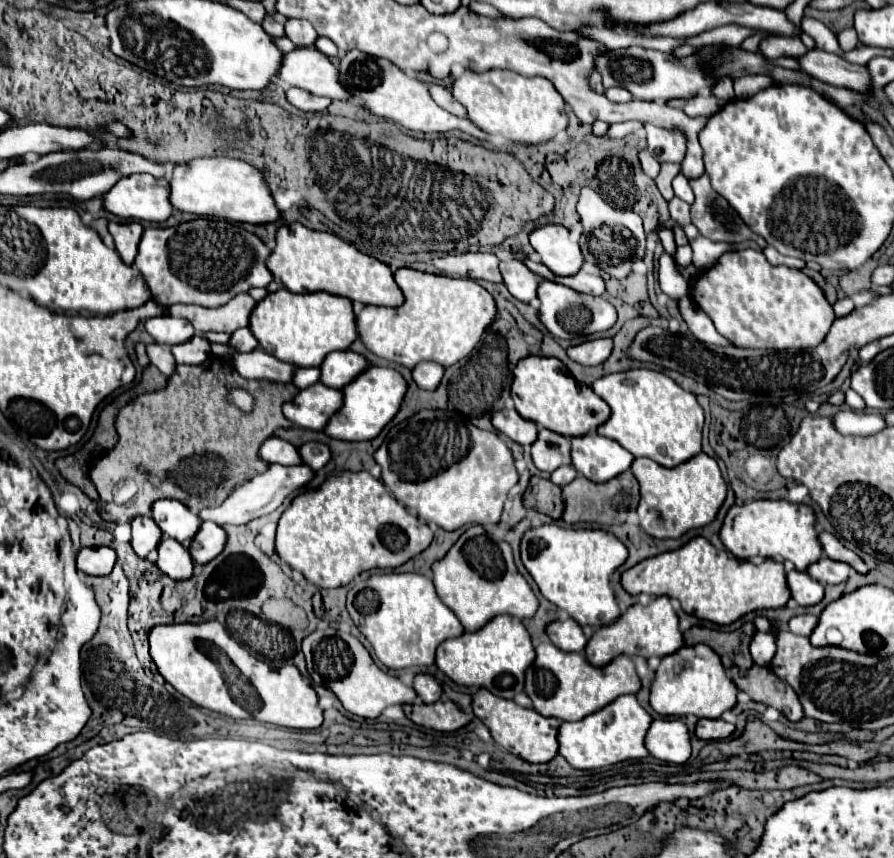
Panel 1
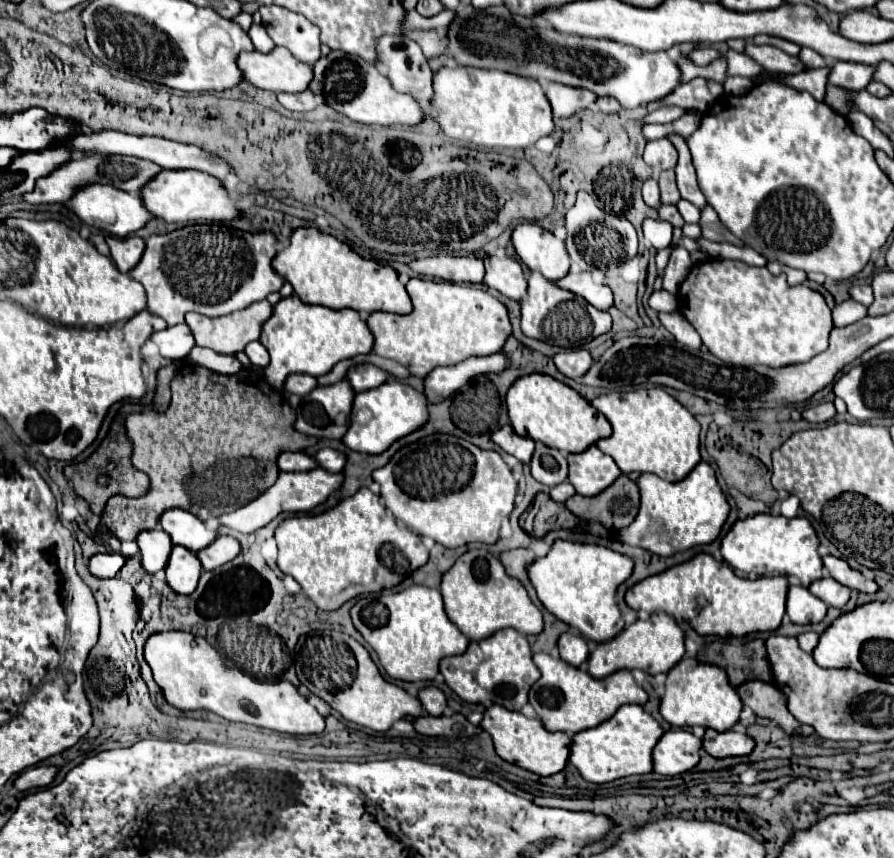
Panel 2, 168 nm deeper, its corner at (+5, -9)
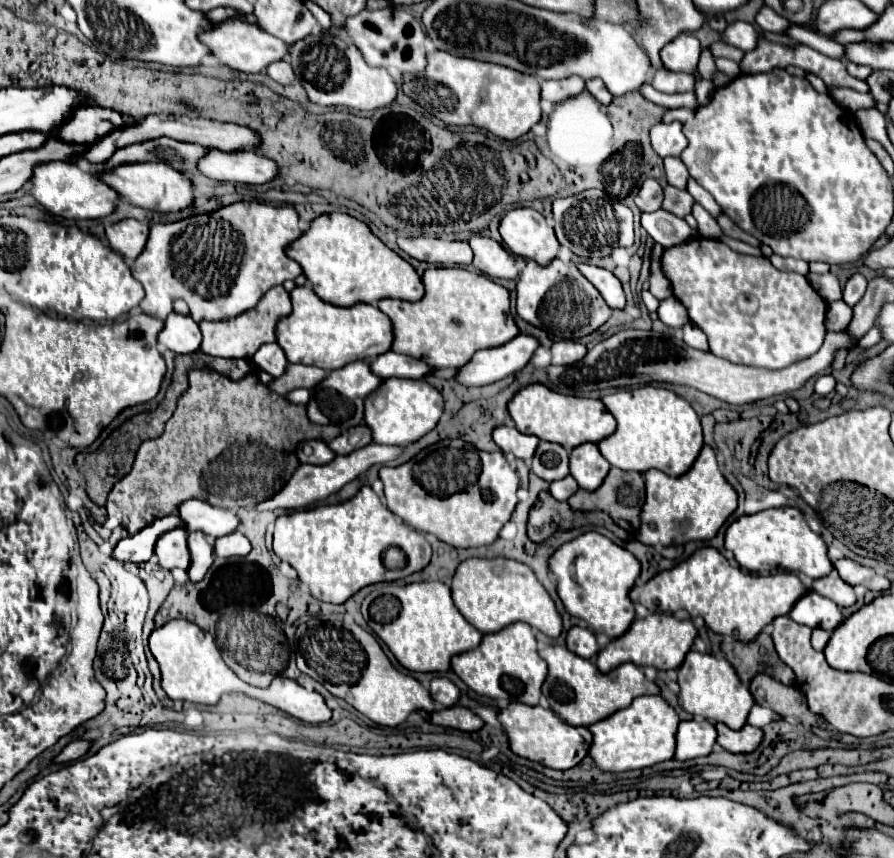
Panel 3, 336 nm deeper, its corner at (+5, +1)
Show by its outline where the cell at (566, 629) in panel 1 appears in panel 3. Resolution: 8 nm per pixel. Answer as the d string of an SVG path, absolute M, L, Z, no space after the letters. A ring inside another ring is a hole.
M572 627L568 631L566 645L572 653L576 653L578 657L584 657L584 659L590 659L600 651L600 647L596 643L596 635L590 629L582 629L582 627Z

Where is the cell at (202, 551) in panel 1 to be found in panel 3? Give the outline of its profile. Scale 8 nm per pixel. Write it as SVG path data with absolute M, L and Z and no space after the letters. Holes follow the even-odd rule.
M234 531L222 539L216 539L214 551L218 557L232 557L232 555L246 557L246 553L250 553L250 541L240 531Z

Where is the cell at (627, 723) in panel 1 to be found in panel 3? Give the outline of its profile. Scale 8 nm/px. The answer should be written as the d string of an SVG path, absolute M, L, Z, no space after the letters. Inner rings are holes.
M644 695L632 701L630 707L616 711L608 719L602 719L588 729L594 735L590 757L602 771L632 771L650 767L674 757L676 731L680 717L660 695Z

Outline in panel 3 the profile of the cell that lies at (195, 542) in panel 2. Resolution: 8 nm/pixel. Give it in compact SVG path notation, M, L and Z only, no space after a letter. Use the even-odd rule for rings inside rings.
M204 501L182 503L178 507L178 515L186 521L186 531L202 531L214 539L234 533L242 525L236 513L208 505Z

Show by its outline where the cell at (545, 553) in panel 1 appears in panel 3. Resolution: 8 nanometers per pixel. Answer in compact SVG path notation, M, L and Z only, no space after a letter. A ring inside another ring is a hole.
M584 533L550 557L550 571L558 577L558 595L570 615L584 619L594 633L604 633L610 639L628 631L636 617L628 593L640 575L640 561L630 551L600 533Z

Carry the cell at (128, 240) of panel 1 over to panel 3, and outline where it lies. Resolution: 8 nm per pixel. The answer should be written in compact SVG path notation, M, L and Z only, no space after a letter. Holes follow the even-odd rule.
M122 219L106 227L106 237L110 247L126 259L136 259L148 239L148 225L136 219Z

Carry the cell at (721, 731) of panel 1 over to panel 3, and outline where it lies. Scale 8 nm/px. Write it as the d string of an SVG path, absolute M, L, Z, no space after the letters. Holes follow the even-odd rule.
M724 723L716 725L718 729L718 745L730 753L752 753L762 743L762 729L744 725L740 731L726 727Z

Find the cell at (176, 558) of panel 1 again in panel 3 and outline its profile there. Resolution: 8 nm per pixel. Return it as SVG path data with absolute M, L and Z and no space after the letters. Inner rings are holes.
M194 531L188 535L188 545L192 555L188 575L192 581L202 581L214 563L214 543L202 531Z

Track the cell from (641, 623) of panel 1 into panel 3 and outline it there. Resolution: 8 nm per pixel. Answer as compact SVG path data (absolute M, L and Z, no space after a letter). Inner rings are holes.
M652 613L646 619L636 619L622 637L610 641L608 647L604 647L598 653L596 665L602 673L610 673L612 669L616 669L622 663L634 663L638 667L652 665L662 671L678 669L682 665L686 653L692 649L696 635L698 635L698 631L690 619L676 619L674 615Z

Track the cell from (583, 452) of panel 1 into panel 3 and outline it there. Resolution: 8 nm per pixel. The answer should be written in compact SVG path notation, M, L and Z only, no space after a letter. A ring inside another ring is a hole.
M594 443L578 445L570 453L570 475L586 491L596 491L610 471L610 463L600 455Z

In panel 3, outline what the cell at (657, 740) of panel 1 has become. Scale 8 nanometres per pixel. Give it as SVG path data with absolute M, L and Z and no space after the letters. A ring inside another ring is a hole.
M706 719L682 721L676 737L676 755L678 761L688 761L696 757L706 757L712 753L716 743L716 727Z

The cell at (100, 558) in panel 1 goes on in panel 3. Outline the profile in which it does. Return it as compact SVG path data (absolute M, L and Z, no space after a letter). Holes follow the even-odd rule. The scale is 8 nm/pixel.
M172 513L168 517L162 517L162 519L154 521L152 525L148 525L146 529L142 529L140 533L130 535L130 537L124 537L116 545L116 549L114 549L112 555L118 561L130 559L134 563L146 563L154 555L154 547L156 547L158 537L162 537L164 533L168 533L172 529L178 529L178 527L186 527L184 521L178 517L178 513Z

